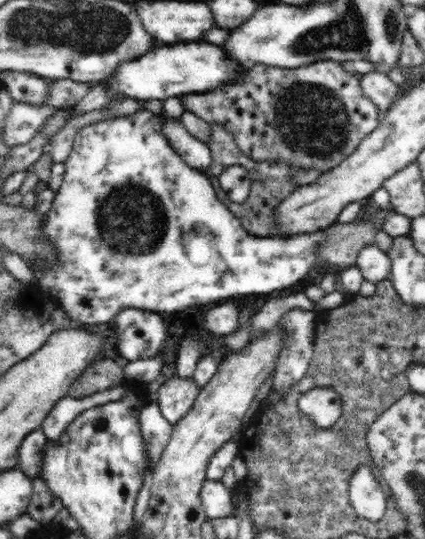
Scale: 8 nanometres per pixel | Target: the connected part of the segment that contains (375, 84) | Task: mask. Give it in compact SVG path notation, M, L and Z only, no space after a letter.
M375 70L362 75L359 83L366 98L376 105L380 116L384 115L397 99L398 85L382 71Z

